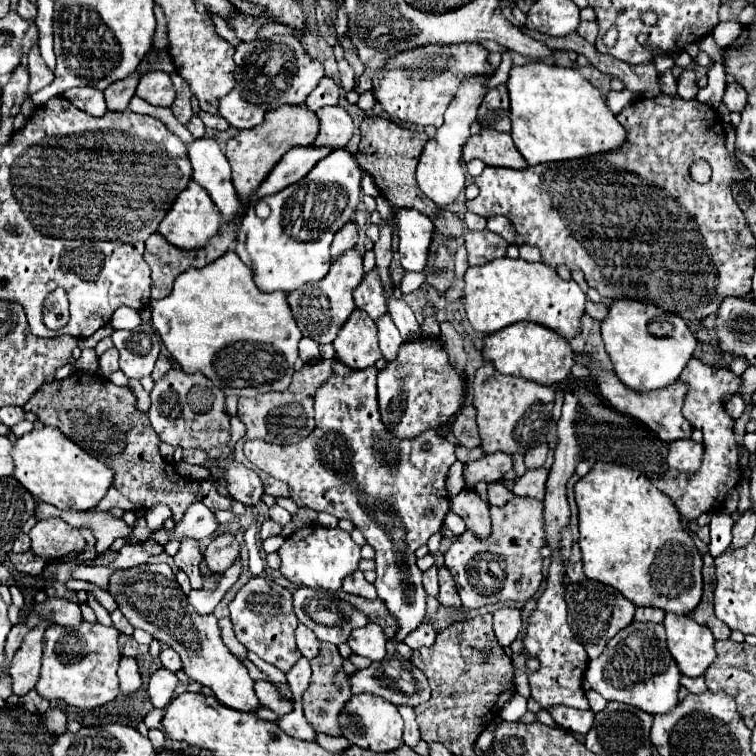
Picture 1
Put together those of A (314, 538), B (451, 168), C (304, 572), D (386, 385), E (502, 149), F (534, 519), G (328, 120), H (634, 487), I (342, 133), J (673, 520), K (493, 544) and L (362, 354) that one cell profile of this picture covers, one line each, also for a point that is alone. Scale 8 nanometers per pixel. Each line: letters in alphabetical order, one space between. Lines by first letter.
A C
B
D
E
F K
G I
H J
L

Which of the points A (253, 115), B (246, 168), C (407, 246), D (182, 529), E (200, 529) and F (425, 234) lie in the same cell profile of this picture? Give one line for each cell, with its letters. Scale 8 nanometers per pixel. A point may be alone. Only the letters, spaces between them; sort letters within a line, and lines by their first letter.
A
B
C F
D E

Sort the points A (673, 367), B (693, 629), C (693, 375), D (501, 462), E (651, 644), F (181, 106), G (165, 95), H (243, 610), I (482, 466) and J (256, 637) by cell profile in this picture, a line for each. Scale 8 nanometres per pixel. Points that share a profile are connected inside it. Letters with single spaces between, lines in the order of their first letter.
A
B
C
D I
E
F
G
H J

